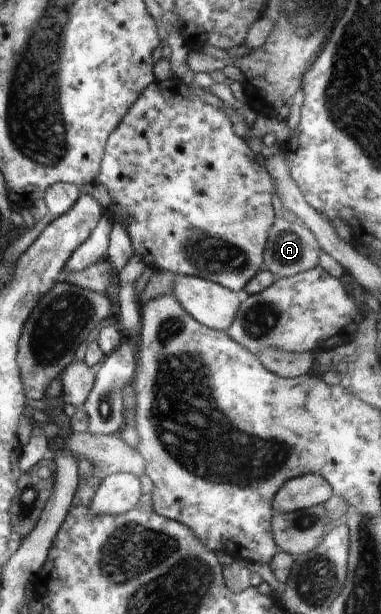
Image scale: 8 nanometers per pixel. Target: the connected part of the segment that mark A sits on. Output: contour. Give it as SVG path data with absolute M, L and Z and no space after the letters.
M276 217L267 239L263 266L277 279L293 277L319 264L322 251L300 221Z

